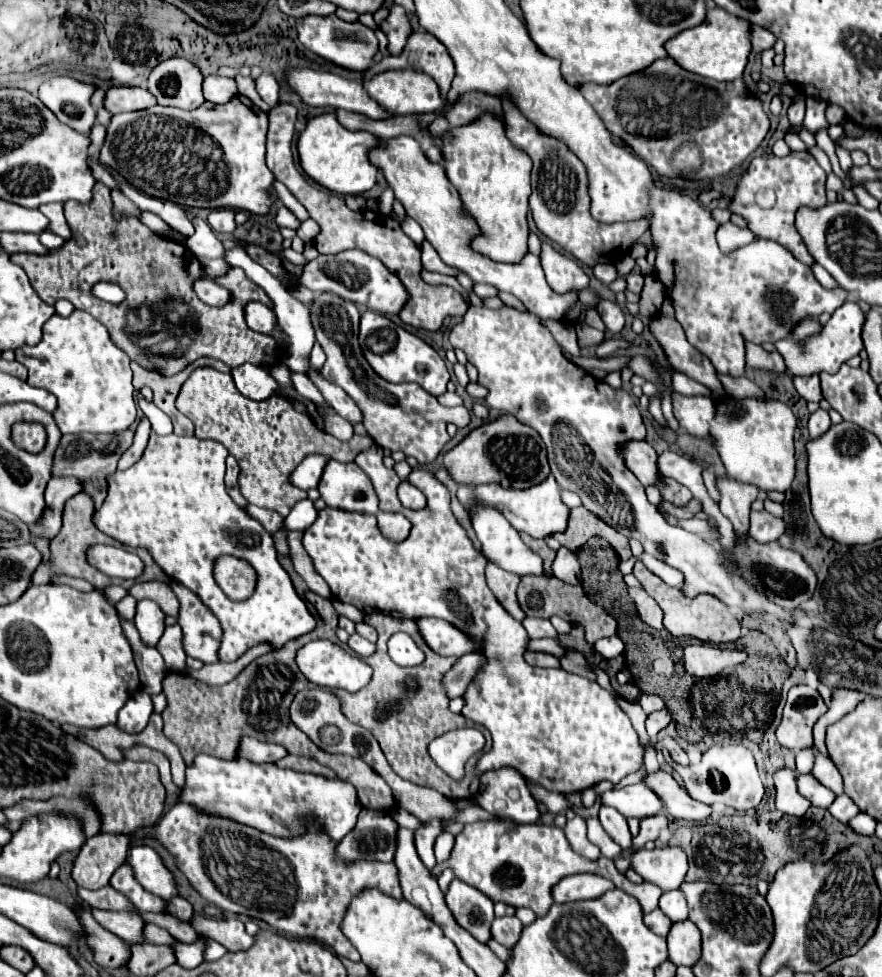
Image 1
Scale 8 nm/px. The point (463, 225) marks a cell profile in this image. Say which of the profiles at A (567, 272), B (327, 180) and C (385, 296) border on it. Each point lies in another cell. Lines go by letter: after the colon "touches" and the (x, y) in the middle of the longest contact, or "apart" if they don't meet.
A: touches (548, 282)
B: touches (369, 159)
C: apart

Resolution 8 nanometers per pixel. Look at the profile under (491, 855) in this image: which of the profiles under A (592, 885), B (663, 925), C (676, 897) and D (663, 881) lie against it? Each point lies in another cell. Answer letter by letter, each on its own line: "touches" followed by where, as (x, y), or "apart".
A: touches (580, 873)
B: touches (651, 911)
C: touches (658, 900)
D: touches (654, 884)

